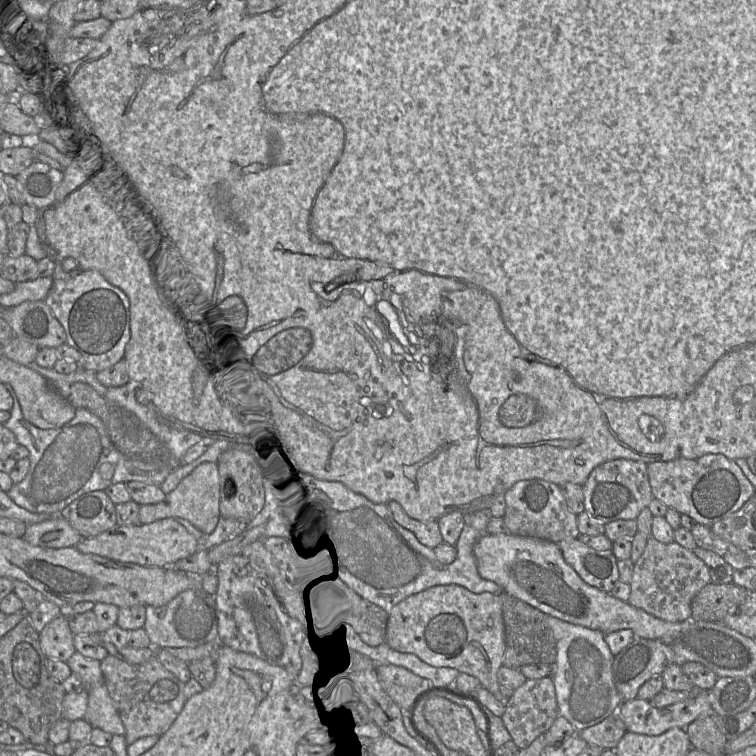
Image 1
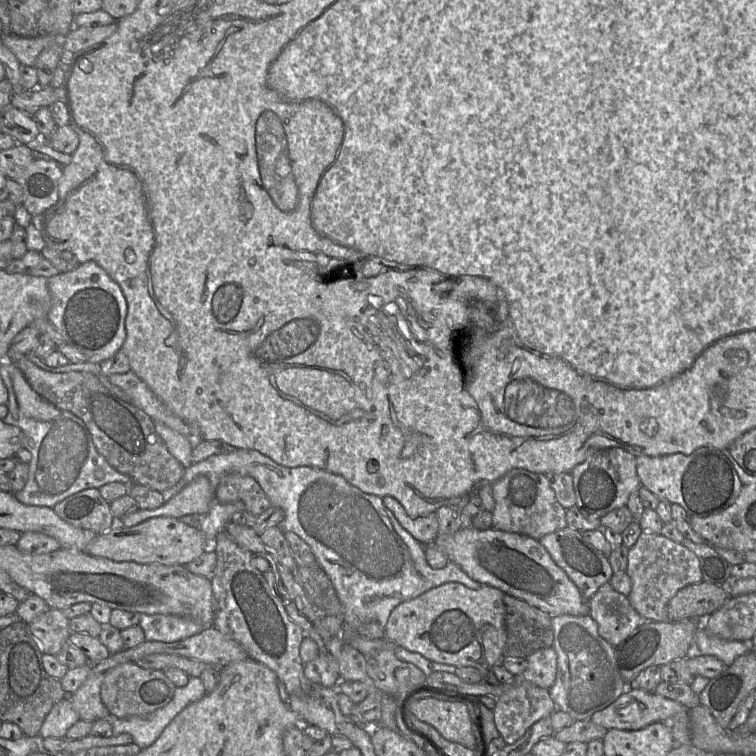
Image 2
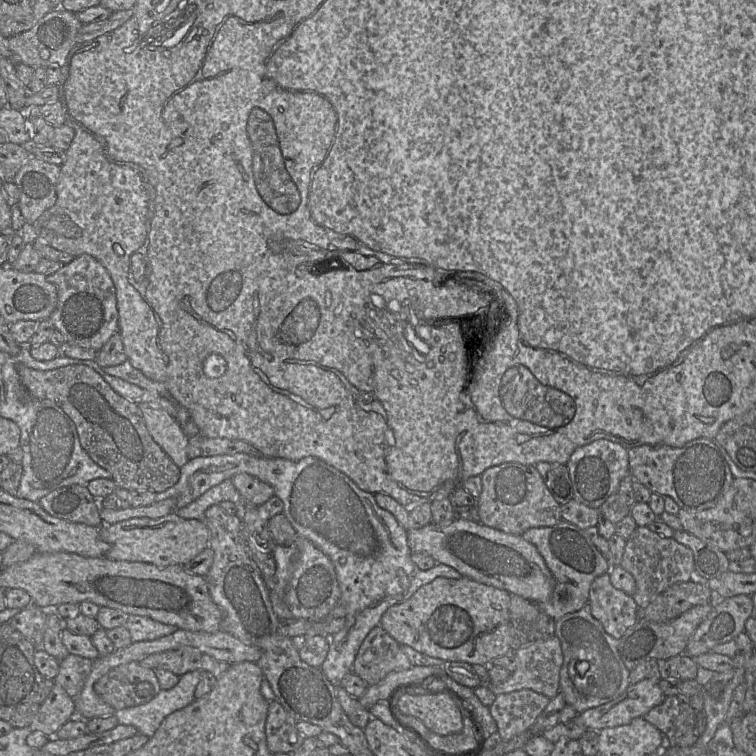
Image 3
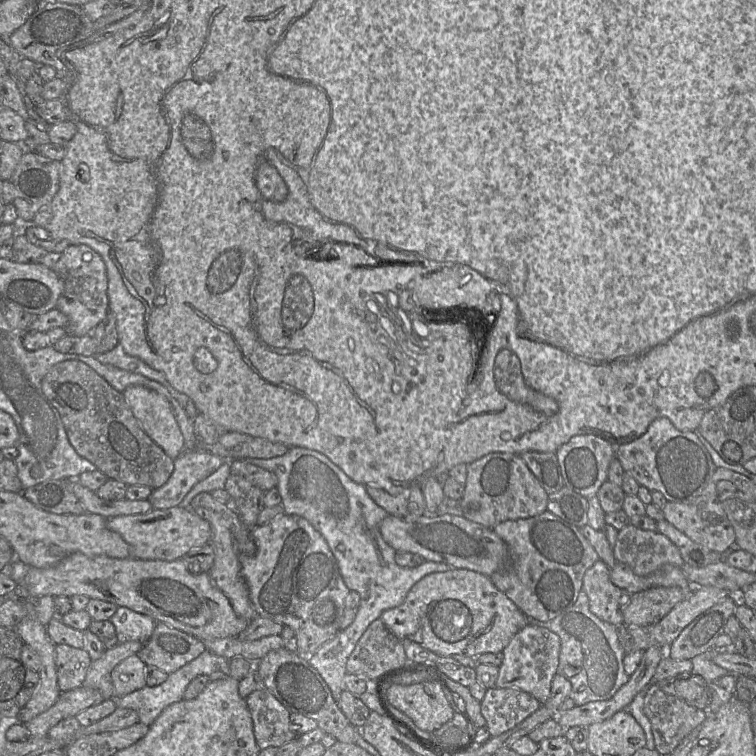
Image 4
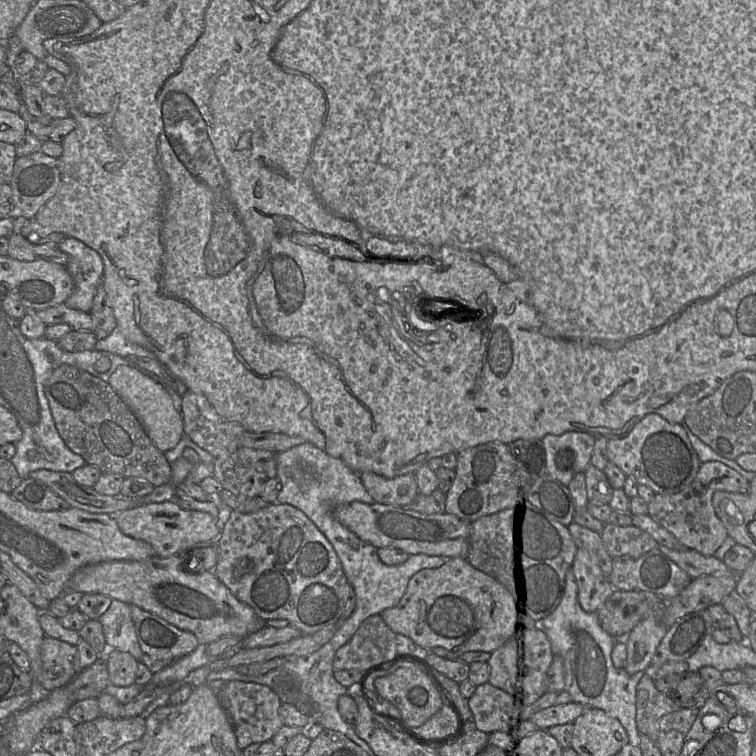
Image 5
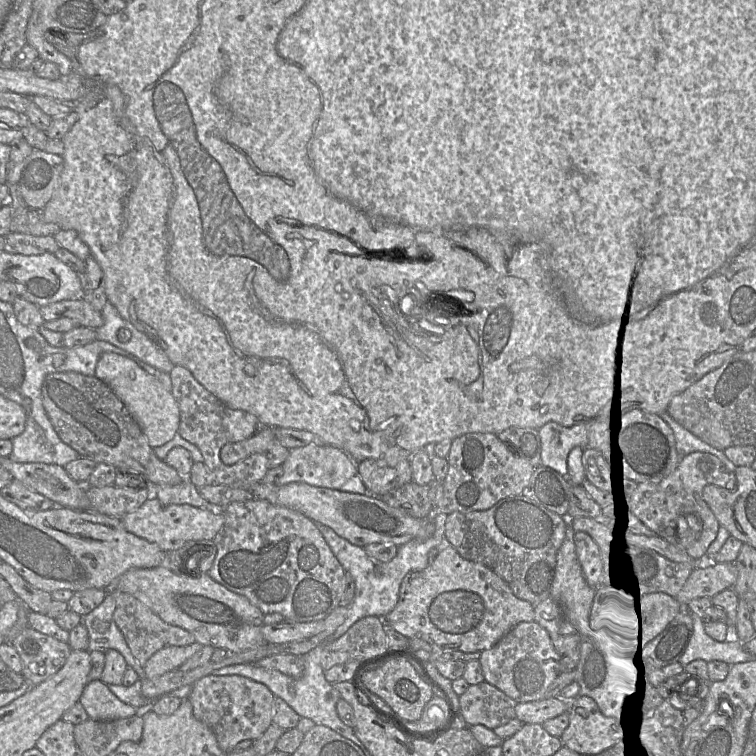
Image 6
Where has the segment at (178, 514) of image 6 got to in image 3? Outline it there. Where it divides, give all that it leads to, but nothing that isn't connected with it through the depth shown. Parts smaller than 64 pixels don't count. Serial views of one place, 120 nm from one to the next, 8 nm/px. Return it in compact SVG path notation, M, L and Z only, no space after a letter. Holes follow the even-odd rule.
M172 512L158 519L131 518L115 524L103 523L99 537L109 544L105 554L111 560L144 562L156 566L184 565L209 546L210 532L205 522L184 519Z

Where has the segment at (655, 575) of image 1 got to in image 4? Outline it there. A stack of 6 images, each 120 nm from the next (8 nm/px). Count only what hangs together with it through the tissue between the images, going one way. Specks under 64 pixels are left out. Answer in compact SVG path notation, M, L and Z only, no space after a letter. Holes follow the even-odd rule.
M631 524L618 530L612 550L616 562L626 564L639 576L649 575L665 564L681 567L684 563L679 549L666 536Z

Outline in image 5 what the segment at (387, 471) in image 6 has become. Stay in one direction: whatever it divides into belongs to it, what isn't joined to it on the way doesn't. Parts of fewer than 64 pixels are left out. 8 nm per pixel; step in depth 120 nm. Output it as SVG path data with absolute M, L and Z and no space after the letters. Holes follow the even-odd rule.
M374 472L358 473L375 502L406 507L418 495L414 473L385 477Z

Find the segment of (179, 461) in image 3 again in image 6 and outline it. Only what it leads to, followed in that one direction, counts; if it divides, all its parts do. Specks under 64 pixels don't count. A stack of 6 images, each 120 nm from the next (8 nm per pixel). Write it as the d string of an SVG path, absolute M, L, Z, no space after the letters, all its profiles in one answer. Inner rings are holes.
M105 352L97 362L95 377L104 382L123 402L152 448L166 444L178 433L180 411L175 398L135 361L113 352Z

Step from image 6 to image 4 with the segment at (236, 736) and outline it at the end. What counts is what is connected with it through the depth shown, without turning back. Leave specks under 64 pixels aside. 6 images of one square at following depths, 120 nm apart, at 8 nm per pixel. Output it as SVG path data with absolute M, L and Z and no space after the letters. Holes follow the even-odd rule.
M260 687L244 698L251 713L259 749L280 747L298 734L292 729L290 712L266 688Z

